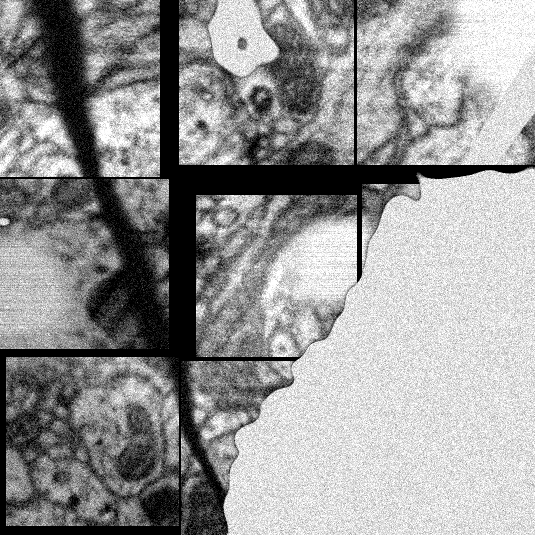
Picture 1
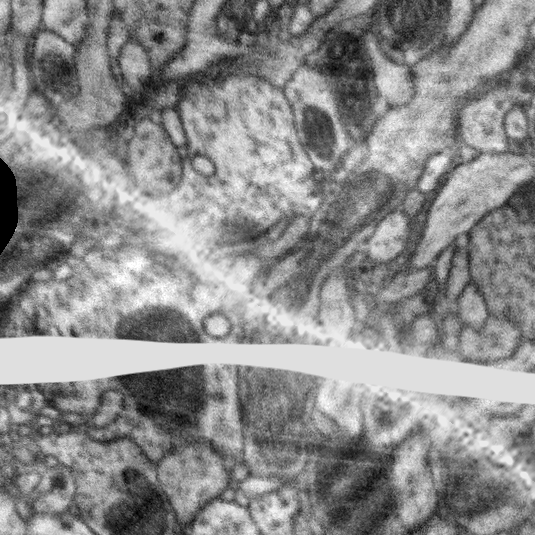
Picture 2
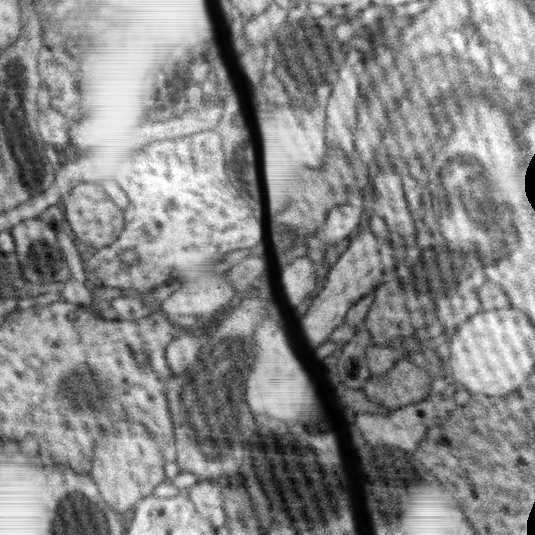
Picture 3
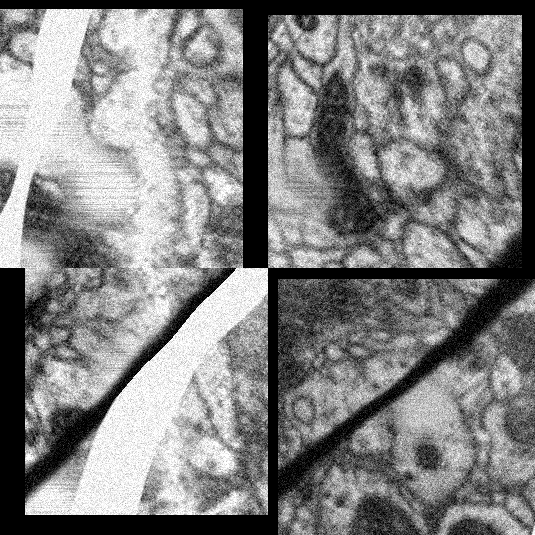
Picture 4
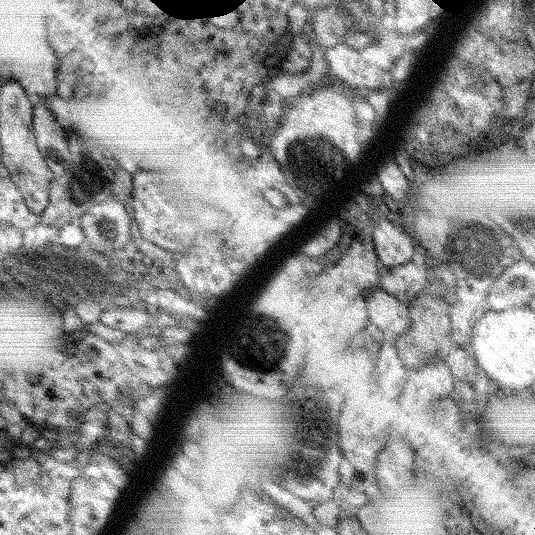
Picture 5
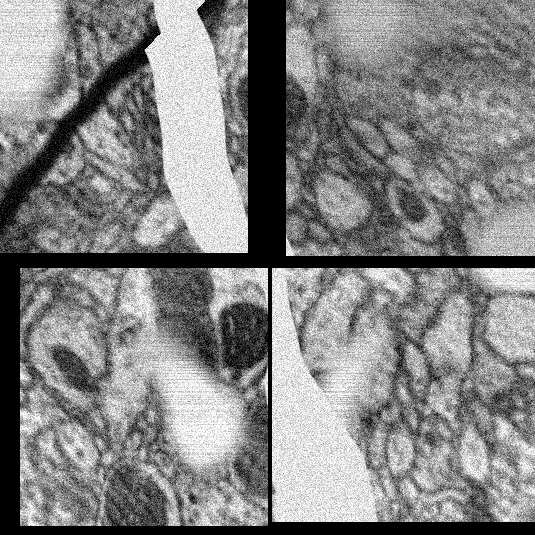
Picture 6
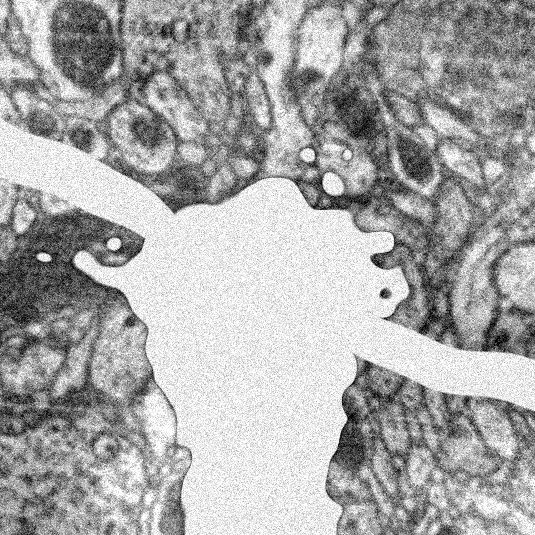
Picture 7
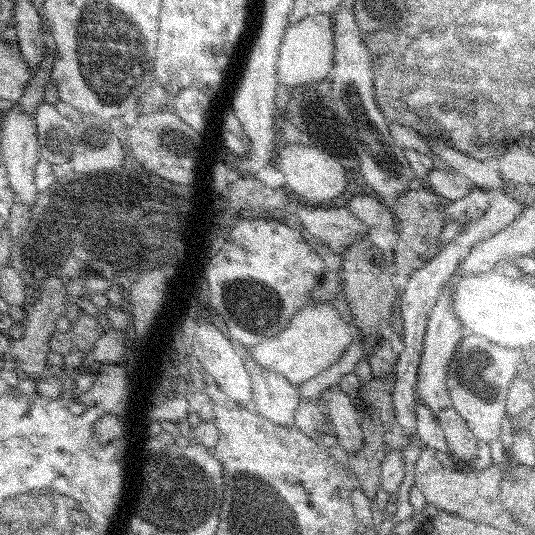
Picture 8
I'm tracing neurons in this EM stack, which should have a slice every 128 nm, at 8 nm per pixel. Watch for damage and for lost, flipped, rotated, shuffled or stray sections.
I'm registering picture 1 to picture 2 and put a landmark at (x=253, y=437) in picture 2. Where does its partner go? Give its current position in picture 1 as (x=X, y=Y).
(x=198, y=389)

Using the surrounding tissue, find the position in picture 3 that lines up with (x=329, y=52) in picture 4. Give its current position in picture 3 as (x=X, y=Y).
(x=6, y=29)

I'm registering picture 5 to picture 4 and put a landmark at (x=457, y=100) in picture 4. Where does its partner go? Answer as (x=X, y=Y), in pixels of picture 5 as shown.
(x=191, y=53)

